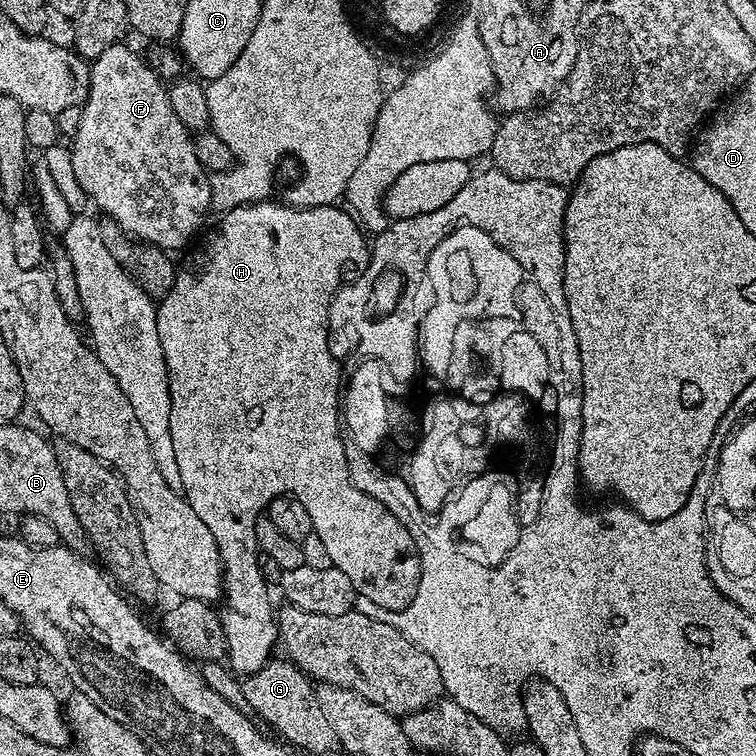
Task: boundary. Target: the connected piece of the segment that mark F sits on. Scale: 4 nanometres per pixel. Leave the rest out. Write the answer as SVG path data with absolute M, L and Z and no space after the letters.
M124 42L112 44L106 50L102 50L102 54L98 54L91 61L90 90L81 107L81 122L78 123L78 128L70 136L70 140L72 140L72 142L70 141L70 149L73 154L74 171L77 175L75 185L85 192L93 205L96 206L97 204L104 211L103 215L107 219L116 220L118 226L122 226L122 230L128 233L129 236L145 244L153 244L155 248L173 250L172 248L182 247L203 226L204 215L210 212L212 208L210 173L198 158L193 133L189 132L186 126L182 126L182 118L178 118L178 114L174 112L174 106L170 104L165 81L152 69L152 65L148 63L141 53L139 56L134 49L127 48L126 45L127 43Z

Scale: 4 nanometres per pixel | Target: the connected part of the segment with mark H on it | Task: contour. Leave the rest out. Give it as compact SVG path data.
M263 200L257 204L243 204L237 208L232 208L229 212L225 212L219 217L221 219L220 225L218 225L217 228L205 238L204 245L202 245L201 248L185 262L185 264L182 264L182 267L176 273L174 286L159 301L156 309L158 338L162 342L162 354L166 358L166 366L168 367L168 385L170 386L170 394L172 395L172 405L170 406L170 439L174 441L174 458L178 458L178 470L182 474L182 495L184 499L188 501L188 505L194 510L194 514L198 514L198 518L202 518L202 522L206 522L206 527L210 529L210 534L214 534L214 542L218 542L220 563L224 566L222 600L223 603L228 603L228 608L232 611L228 613L225 611L220 618L222 626L224 627L224 633L226 634L226 646L228 647L226 664L233 673L239 674L244 678L257 672L263 664L267 664L270 657L273 655L272 647L274 647L275 644L277 647L278 644L276 621L273 613L268 613L268 608L264 605L264 596L260 593L260 584L256 581L256 556L258 557L258 549L256 546L256 521L260 519L262 513L267 509L269 502L274 498L291 494L298 498L298 502L302 502L302 506L306 506L306 511L309 512L310 518L312 519L312 530L318 534L318 538L322 538L322 543L330 550L330 558L332 559L333 565L338 570L342 570L342 574L346 574L346 578L350 578L350 582L355 586L359 595L370 598L370 602L374 602L377 606L386 606L386 610L394 610L395 612L402 610L404 605L407 604L409 600L413 600L416 596L416 589L413 581L411 579L409 581L404 580L404 576L410 575L411 572L413 575L414 572L414 541L412 538L412 531L404 525L403 520L394 518L392 511L386 506L382 506L382 502L378 498L374 498L371 491L365 490L365 492L363 492L363 490L352 481L354 472L353 469L348 467L346 450L342 446L342 438L340 437L342 431L342 373L340 370L340 361L336 359L333 345L330 343L330 332L328 336L328 311L331 310L332 304L334 308L334 301L337 299L340 288L343 287L347 281L352 281L366 271L370 253L369 241L364 241L365 233L362 231L361 225L358 223L356 217L352 215L351 211L345 210L343 207L341 208L342 209L336 204L314 206L313 208L291 208L290 205L281 204L278 200Z

